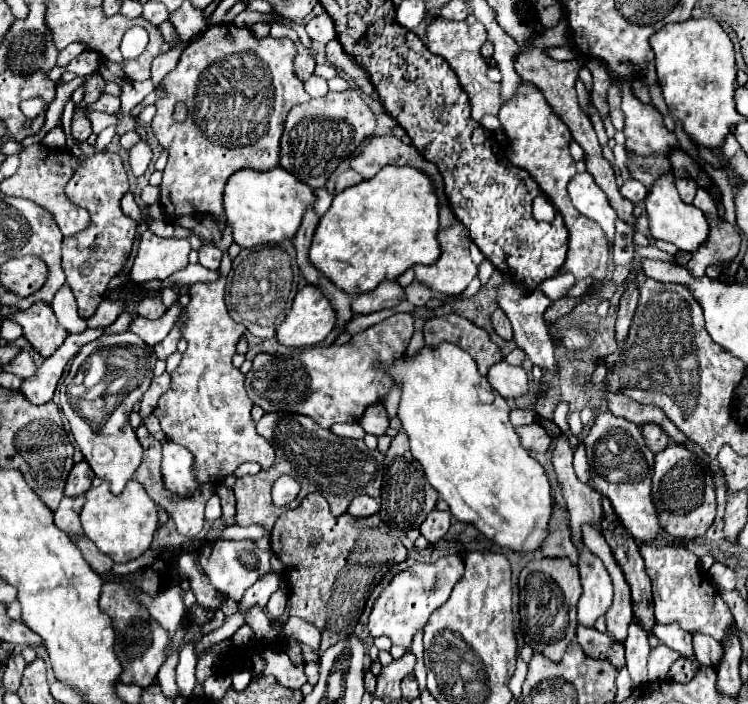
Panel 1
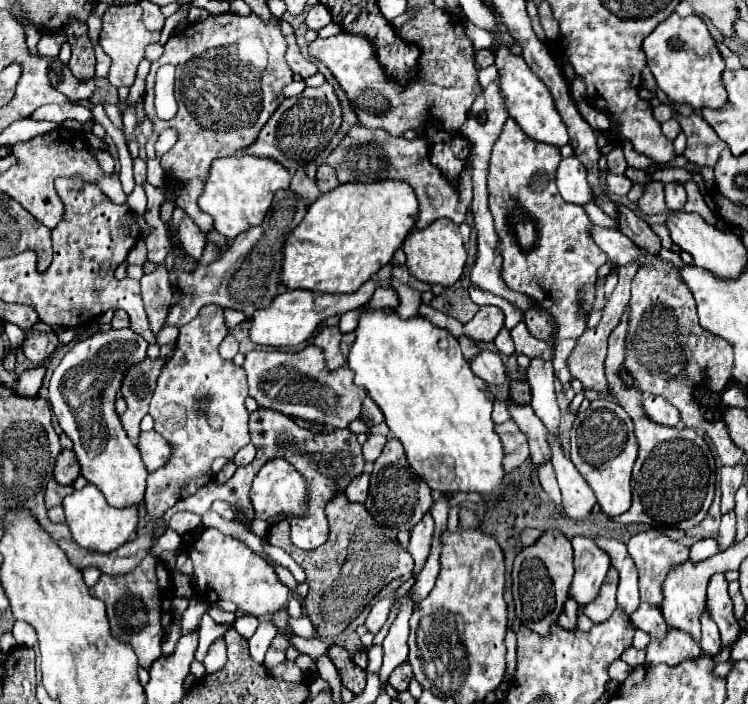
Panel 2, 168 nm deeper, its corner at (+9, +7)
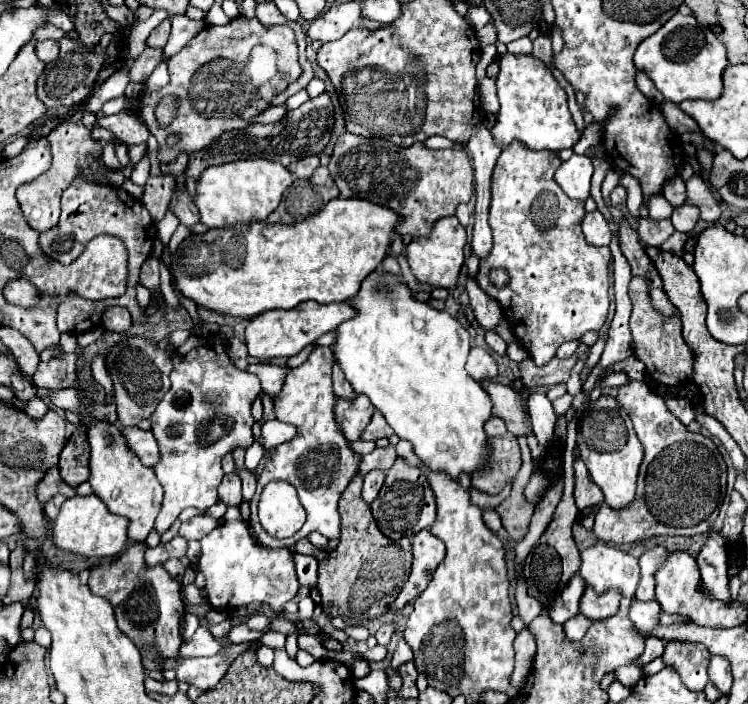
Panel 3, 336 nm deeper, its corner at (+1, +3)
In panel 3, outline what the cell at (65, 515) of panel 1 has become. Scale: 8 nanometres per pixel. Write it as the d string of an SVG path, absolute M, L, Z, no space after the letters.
M49 468L49 470L45 472L45 476L43 476L43 478L39 480L39 484L37 484L37 498L39 498L41 502L49 500L49 496L53 496L53 494L63 494L63 496L67 496L67 498L71 498L71 496L75 494L75 488L67 486L67 484L61 480L57 468Z

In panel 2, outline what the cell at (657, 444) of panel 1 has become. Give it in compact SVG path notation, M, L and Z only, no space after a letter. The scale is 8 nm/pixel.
M645 396L641 406L643 406L647 418L655 424L665 424L665 426L679 424L679 412L661 396Z

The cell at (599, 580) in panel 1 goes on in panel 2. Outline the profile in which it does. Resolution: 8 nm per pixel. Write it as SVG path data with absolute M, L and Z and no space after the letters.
M573 536L569 542L575 552L575 576L569 588L569 596L573 596L573 600L579 604L579 610L583 610L597 598L611 560L605 552L601 552L601 548L597 548L591 538Z

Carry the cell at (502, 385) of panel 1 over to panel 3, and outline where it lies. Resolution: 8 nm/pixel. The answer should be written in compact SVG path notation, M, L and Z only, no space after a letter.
M471 348L465 368L467 368L467 374L477 382L497 376L497 364L493 356L483 348Z

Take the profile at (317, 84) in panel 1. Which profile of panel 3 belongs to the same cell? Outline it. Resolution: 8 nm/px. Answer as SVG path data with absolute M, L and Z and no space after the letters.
M281 104L281 108L277 108L277 110L269 110L267 108L265 112L253 116L251 118L251 124L271 124L271 122L279 122L285 114L287 114L287 106L285 104Z

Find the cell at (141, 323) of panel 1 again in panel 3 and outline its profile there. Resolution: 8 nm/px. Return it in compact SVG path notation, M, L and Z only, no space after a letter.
M121 306L105 308L105 312L101 316L101 326L105 330L113 330L113 332L127 332L131 326L131 314L127 308L121 308Z

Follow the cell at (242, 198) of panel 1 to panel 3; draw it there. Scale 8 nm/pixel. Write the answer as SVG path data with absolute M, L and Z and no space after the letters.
M253 158L253 160L237 160L221 166L207 168L197 182L195 206L199 210L199 218L209 228L233 226L237 222L253 222L265 220L281 202L283 192L291 186L291 172L279 162Z

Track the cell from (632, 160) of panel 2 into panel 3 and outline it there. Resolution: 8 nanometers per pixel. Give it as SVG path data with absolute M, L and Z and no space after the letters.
M675 176L675 178L671 178L671 180L665 184L663 196L665 196L667 200L671 200L673 206L681 206L681 204L687 202L687 198L685 198L685 182L681 180L681 176Z

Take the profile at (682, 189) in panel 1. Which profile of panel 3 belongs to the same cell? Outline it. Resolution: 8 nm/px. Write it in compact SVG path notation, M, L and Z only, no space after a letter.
M685 204L685 206L675 208L675 212L671 216L671 222L673 222L675 230L677 232L685 232L685 234L689 234L695 228L697 220L699 220L699 212L691 204Z

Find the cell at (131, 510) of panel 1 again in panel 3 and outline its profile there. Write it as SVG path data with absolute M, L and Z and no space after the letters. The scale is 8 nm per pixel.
M73 496L67 498L59 510L59 516L51 524L51 540L57 548L81 554L85 558L107 558L117 556L127 544L127 520L123 516L109 514L107 506L95 496Z

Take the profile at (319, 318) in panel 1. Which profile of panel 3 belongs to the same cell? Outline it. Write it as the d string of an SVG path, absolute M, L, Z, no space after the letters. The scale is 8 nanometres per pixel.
M305 302L289 312L285 310L265 312L249 320L249 326L245 330L245 346L247 346L249 356L259 358L259 360L291 358L299 354L305 346L313 344L319 336L335 330L343 320L351 316L355 316L355 310L347 302L337 302L337 304L327 304L327 306L317 304L317 302Z

